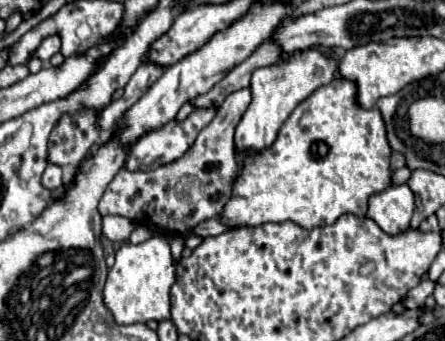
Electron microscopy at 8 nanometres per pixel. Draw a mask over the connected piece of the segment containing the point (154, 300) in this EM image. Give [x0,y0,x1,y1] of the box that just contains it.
[103,237,175,325]

